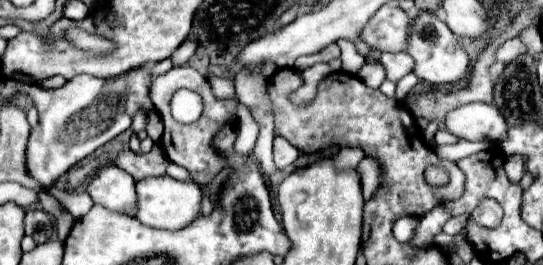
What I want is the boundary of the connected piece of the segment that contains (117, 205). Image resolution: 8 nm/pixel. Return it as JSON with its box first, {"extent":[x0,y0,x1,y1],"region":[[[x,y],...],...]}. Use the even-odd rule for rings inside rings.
{"extent":[88,164,136,216],"region":[[[108,164],[92,176],[88,184],[88,194],[94,204],[100,204],[112,212],[124,216],[136,216],[136,180],[128,176],[128,172],[116,168],[116,164]]]}

